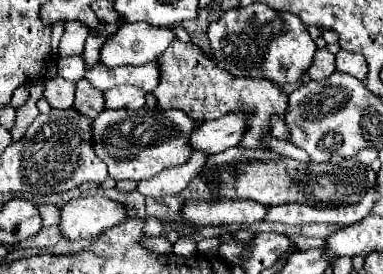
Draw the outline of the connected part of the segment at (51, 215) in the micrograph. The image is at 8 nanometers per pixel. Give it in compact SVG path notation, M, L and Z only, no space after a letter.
M39 205L39 213L43 217L43 225L59 225L59 207L57 205Z

